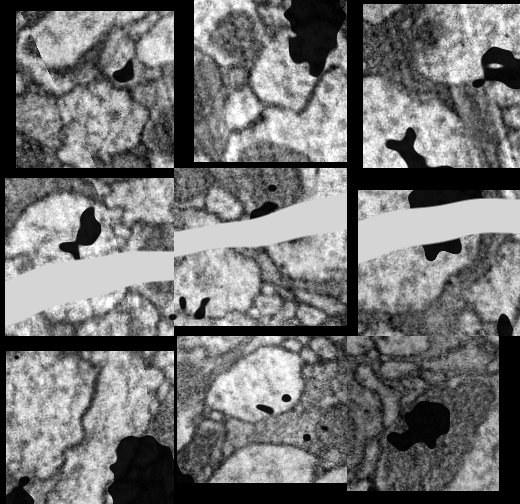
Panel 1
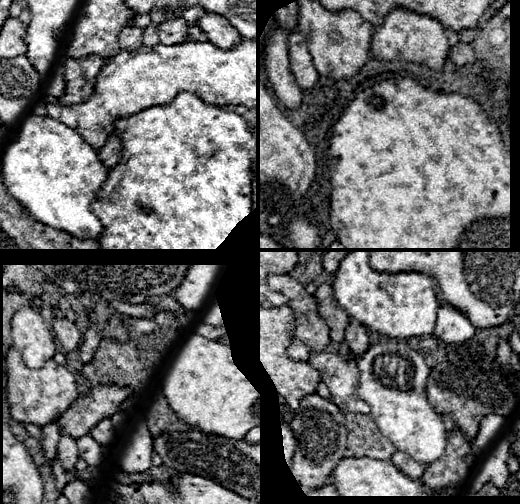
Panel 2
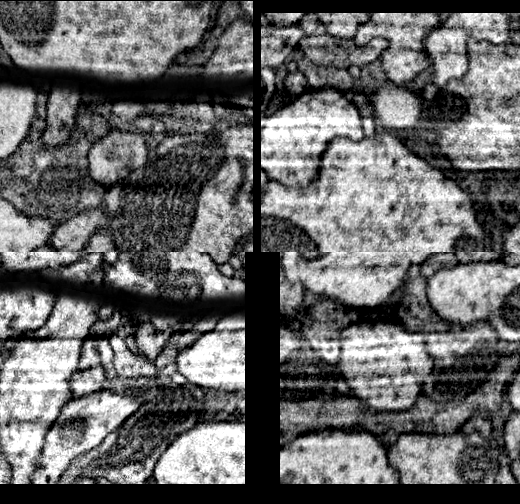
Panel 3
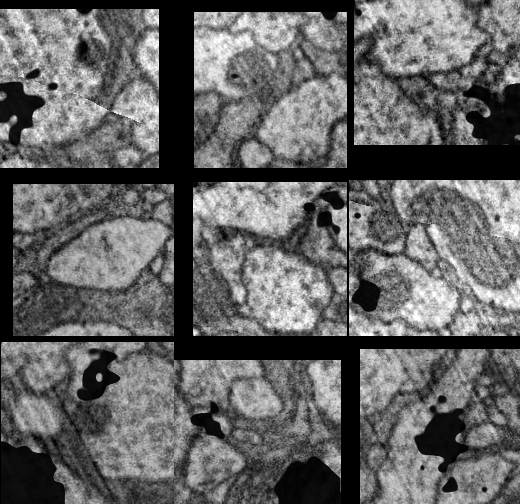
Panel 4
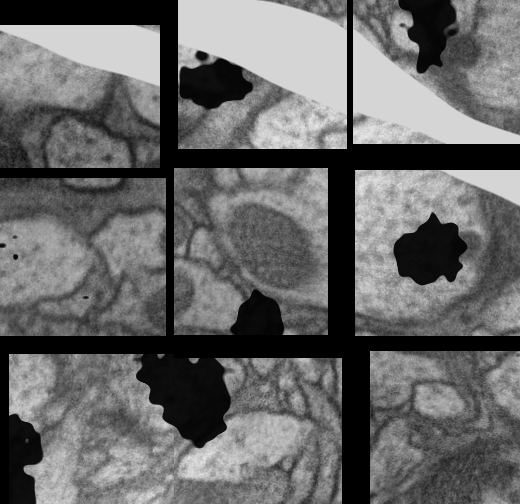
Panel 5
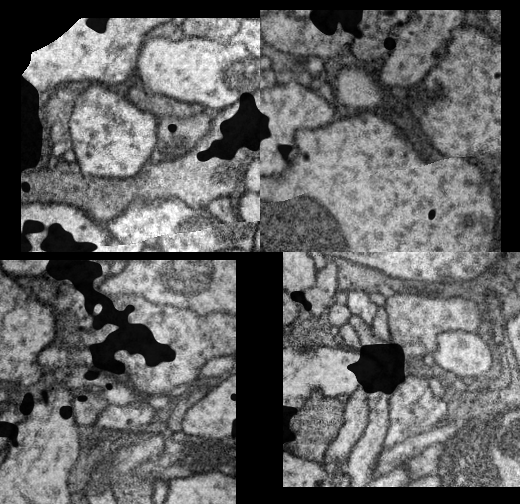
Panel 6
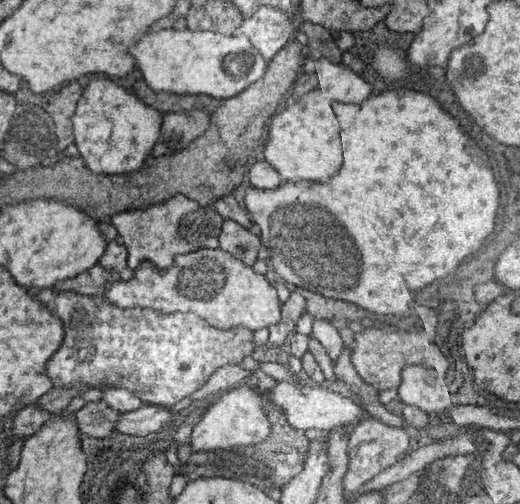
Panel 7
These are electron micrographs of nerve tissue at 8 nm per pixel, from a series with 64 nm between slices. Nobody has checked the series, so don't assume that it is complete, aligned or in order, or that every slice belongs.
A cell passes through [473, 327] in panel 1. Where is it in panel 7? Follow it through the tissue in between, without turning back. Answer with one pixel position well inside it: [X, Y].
[486, 294]

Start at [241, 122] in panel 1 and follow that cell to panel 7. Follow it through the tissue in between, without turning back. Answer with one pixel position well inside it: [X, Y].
[263, 176]

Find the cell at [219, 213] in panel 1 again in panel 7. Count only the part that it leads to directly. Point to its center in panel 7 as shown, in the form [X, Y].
[243, 244]

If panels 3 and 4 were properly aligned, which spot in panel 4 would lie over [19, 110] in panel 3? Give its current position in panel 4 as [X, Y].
[138, 245]

